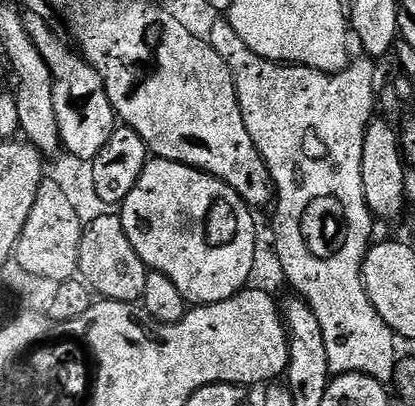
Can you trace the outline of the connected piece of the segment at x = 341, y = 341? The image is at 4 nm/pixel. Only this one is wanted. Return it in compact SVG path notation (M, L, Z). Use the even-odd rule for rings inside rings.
M217 18L217 21L210 26L207 39L209 45L215 50L215 54L219 54L219 58L223 58L223 62L227 62L227 66L231 70L233 81L237 87L239 110L243 114L243 122L247 126L247 134L251 134L253 145L259 150L259 154L269 171L269 177L273 179L277 213L271 216L271 223L277 235L277 250L279 260L283 266L285 283L289 288L293 287L297 291L294 293L308 304L309 308L314 312L315 318L318 319L319 326L322 328L323 342L326 344L330 373L358 372L382 382L392 381L393 371L399 359L399 352L397 352L398 341L387 326L387 322L383 322L383 318L379 318L379 310L375 310L375 306L367 294L365 279L361 273L361 267L365 264L365 255L369 252L375 240L375 237L373 237L375 217L368 208L367 199L365 199L363 192L362 159L364 136L367 134L369 124L375 119L373 110L375 112L378 107L378 89L375 84L375 74L378 65L372 59L362 58L363 60L354 59L341 72L287 70L286 65L278 64L272 60L264 60L259 54L251 51L247 46L247 42L243 42L243 38L239 38L239 34L235 34L235 30L230 26L228 19L225 18Z

